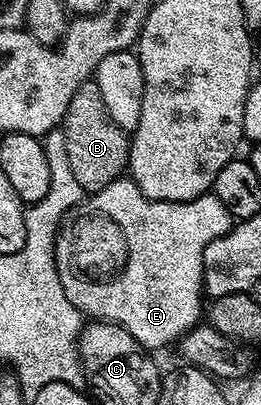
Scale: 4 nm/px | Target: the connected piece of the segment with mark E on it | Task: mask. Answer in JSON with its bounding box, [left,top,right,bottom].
[54,179,232,351]

